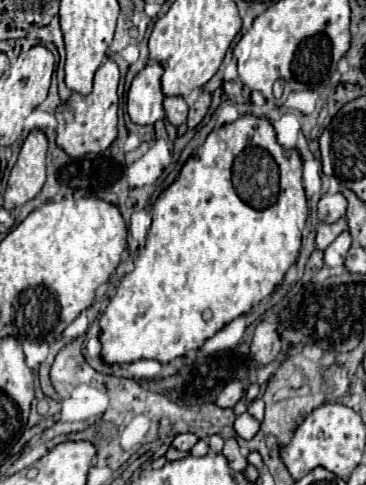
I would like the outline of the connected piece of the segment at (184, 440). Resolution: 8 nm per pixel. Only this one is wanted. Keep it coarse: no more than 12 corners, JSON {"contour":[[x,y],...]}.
{"contour":[[183,433],[171,441],[171,447],[189,451],[197,437]]}

